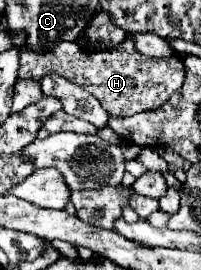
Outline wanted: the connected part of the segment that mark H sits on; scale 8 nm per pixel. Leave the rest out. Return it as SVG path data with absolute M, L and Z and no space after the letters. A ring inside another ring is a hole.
M126 39L112 51L90 51L82 49L76 43L62 43L58 49L50 53L30 53L30 49L22 49L20 53L22 65L18 67L20 79L40 81L46 73L58 73L60 77L80 85L84 91L92 93L108 115L130 117L140 111L160 107L174 91L178 91L184 83L184 65L180 57L170 59L152 59L138 53L132 40Z

